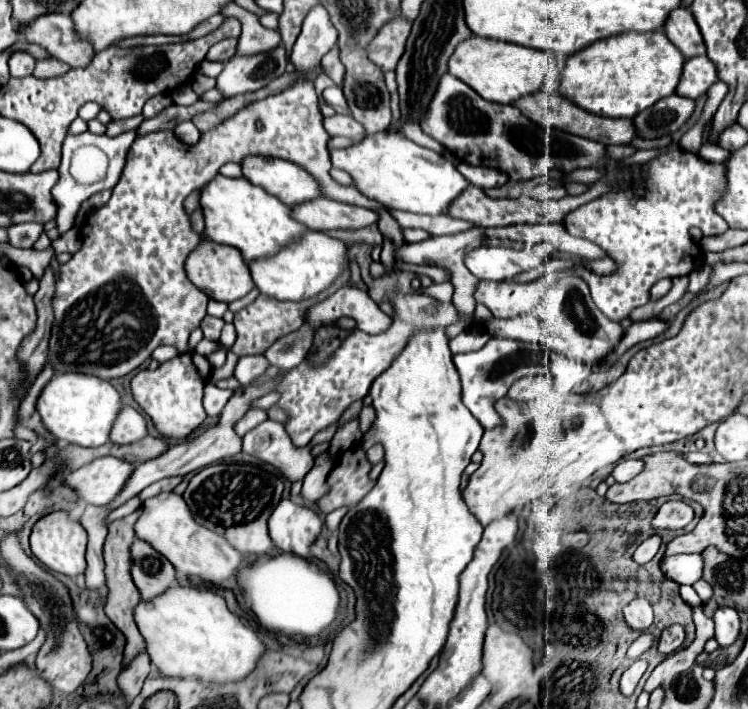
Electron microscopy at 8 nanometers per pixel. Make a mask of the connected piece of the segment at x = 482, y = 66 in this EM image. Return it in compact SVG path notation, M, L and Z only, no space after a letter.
M473 35L465 43L457 45L455 55L449 59L449 73L465 81L473 87L483 99L493 103L511 105L525 95L533 95L543 91L547 77L559 77L563 73L565 61L555 57L553 53L545 53L541 49L529 49L515 43L495 41Z

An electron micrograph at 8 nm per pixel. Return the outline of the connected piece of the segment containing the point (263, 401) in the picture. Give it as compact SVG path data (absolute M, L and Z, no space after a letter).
M267 393L267 395L259 397L259 399L255 399L251 403L251 409L263 409L263 411L267 411L269 407L273 407L277 403L277 399L279 399L279 393Z

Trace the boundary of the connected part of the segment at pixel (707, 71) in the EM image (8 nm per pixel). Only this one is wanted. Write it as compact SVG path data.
M705 55L685 61L681 83L677 85L677 95L697 99L709 91L713 83L719 81L719 71L713 61Z

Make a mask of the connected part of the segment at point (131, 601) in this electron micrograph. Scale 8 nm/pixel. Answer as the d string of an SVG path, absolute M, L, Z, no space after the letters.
M143 507L135 509L131 515L123 517L123 519L117 519L113 523L109 523L109 533L107 533L107 539L105 539L105 545L103 545L103 559L105 559L105 577L107 577L107 587L109 587L109 597L107 597L107 605L105 605L105 613L109 615L109 619L113 619L113 623L125 633L127 637L127 647L125 647L125 663L127 659L135 657L141 649L143 649L143 637L137 629L137 623L135 623L135 607L139 605L141 601L141 593L137 591L133 579L131 579L131 573L129 573L129 565L131 565L131 557L129 557L129 549L131 549L131 543L135 539L135 531L133 531L133 525L135 521L139 519Z

